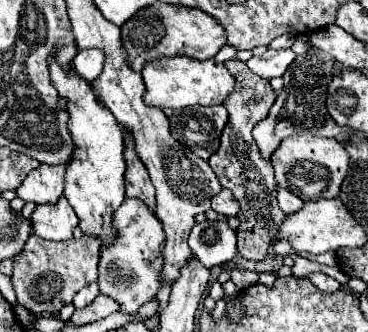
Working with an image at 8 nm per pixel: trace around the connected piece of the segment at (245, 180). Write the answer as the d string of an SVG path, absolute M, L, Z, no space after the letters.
M229 59L225 67L235 77L235 89L223 101L223 107L229 111L229 121L223 129L221 145L211 155L209 165L219 177L221 185L229 189L235 195L235 199L241 203L241 209L237 213L237 219L241 223L235 231L239 253L247 261L263 261L269 245L273 245L273 241L279 235L279 225L287 215L277 205L277 183L273 179L273 165L269 159L261 157L261 151L251 131L261 119L267 117L271 105L275 103L275 91L271 89L267 79L261 79L259 75L251 73L249 67L239 59Z

